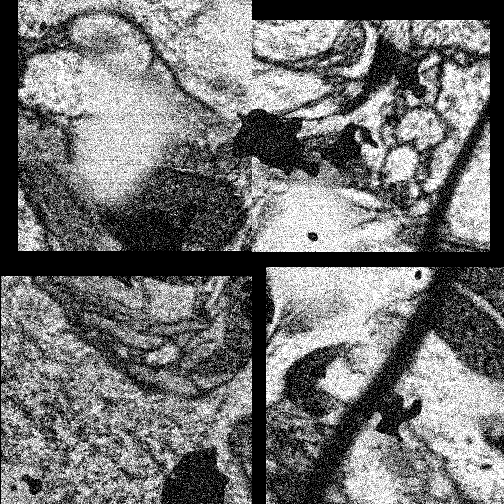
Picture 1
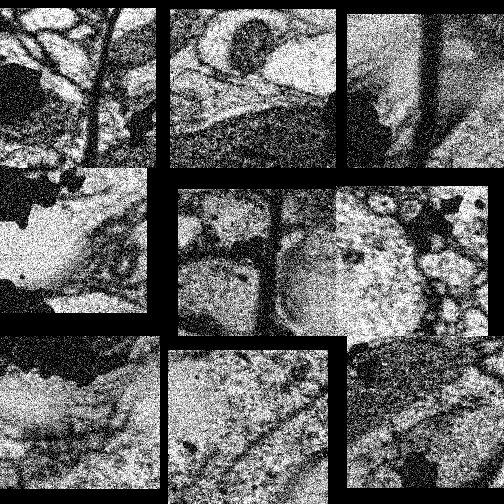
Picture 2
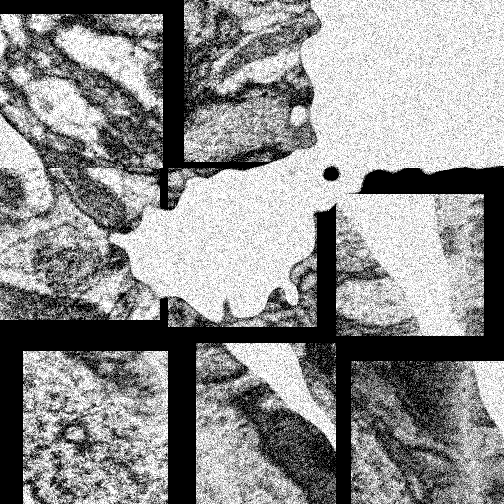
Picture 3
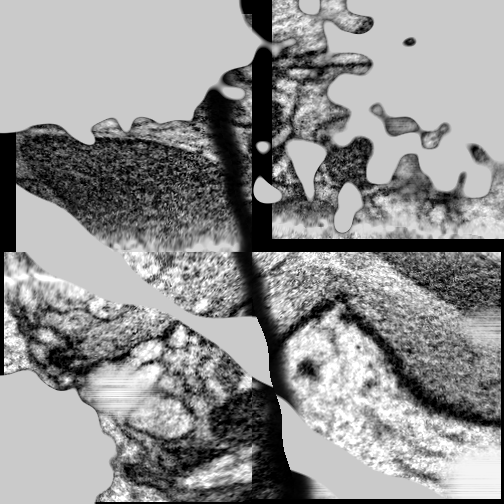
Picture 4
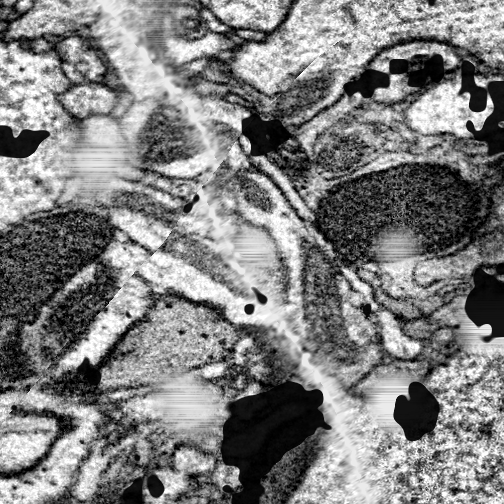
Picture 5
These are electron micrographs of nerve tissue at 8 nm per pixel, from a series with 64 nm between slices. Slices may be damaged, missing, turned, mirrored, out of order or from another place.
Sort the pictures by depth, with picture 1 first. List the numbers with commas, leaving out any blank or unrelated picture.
1, 5, 3, 2, 4

